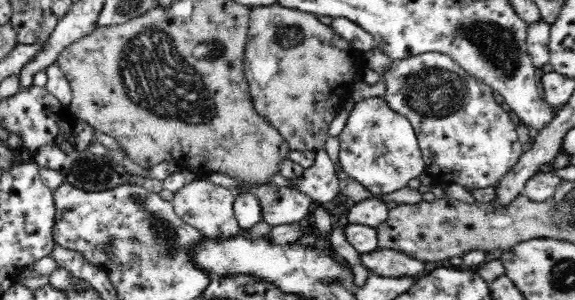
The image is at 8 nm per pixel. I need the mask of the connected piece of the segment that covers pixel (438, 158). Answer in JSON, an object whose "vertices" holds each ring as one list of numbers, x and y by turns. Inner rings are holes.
{"vertices":[[424,52,393,60,383,77,387,88,383,98,393,111,407,117,413,125,427,166,425,172,432,177,432,182,442,187,452,183,471,189,495,186,523,154,521,148,524,144,517,137,515,122,495,101,492,88,475,80,452,56,442,52]]}

